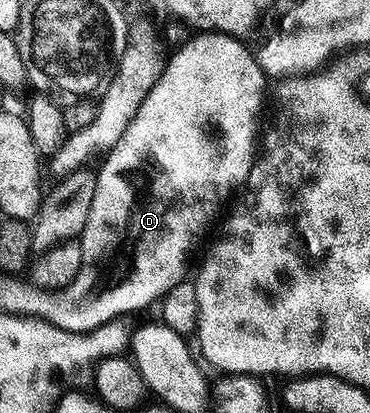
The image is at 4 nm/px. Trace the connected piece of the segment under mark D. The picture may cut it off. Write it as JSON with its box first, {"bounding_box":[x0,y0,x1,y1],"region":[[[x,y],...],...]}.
{"bounding_box":[54,32,264,334],"region":[[[200,32],[192,37],[196,38],[190,39],[185,46],[178,47],[173,54],[171,51],[158,84],[154,84],[154,88],[150,88],[150,96],[142,100],[142,108],[138,108],[134,120],[130,120],[130,128],[122,132],[122,140],[118,140],[118,144],[114,144],[114,148],[99,163],[101,166],[98,166],[97,187],[93,203],[90,204],[89,219],[86,220],[88,230],[100,228],[104,222],[116,222],[120,218],[120,206],[124,205],[120,228],[114,240],[107,246],[99,247],[96,254],[106,254],[106,247],[108,254],[122,250],[134,250],[142,254],[136,256],[136,266],[130,274],[132,284],[128,286],[134,286],[134,280],[142,278],[144,288],[142,292],[134,292],[136,288],[120,288],[100,296],[98,302],[84,300],[86,288],[93,287],[96,278],[94,280],[87,272],[81,273],[71,285],[55,291],[54,321],[58,328],[88,334],[110,320],[124,318],[135,310],[146,309],[151,302],[159,303],[164,294],[170,292],[170,288],[185,281],[184,269],[188,266],[188,253],[191,252],[192,245],[207,232],[220,205],[228,197],[231,199],[234,191],[243,187],[250,176],[250,168],[258,153],[256,117],[264,102],[264,69],[261,68],[257,55],[253,51],[251,54],[241,39],[215,32]]]}

